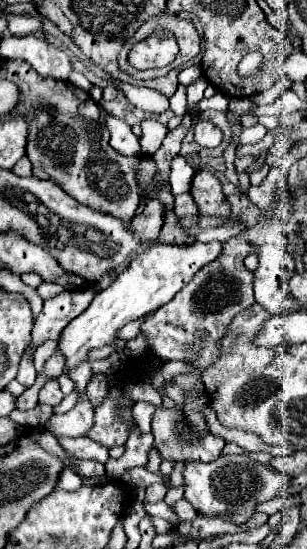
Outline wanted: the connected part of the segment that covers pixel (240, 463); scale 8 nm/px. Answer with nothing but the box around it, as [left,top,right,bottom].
[183,455,289,523]

